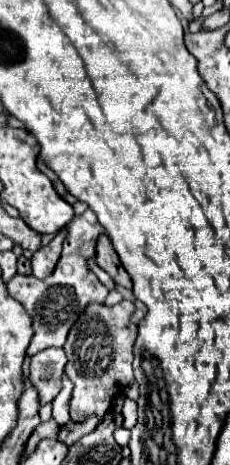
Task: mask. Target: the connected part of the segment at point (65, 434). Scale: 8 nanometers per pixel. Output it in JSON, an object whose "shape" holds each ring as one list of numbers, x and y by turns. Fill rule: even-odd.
{"shape":[[89,417,85,423,73,423,73,421,69,421,67,427,63,427,59,431,59,441,67,443,67,445,73,445,79,437,91,433,95,427,97,427,97,417]]}

